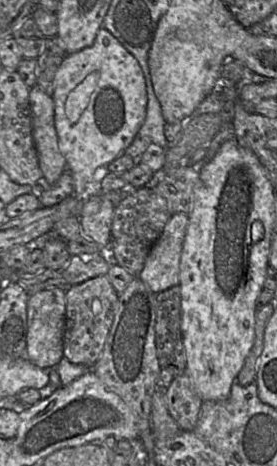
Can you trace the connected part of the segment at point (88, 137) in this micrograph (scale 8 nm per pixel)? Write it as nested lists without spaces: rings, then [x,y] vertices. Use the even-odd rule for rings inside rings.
[[[103,26],[98,30],[95,40],[93,44],[89,47],[83,48],[78,52],[67,54],[62,61],[61,65],[59,66],[55,78],[54,78],[54,92],[52,95],[52,99],[54,101],[54,109],[55,109],[55,129],[57,132],[58,137],[58,144],[59,149],[62,153],[62,155],[65,157],[67,162],[67,168],[71,171],[71,176],[73,178],[73,185],[74,185],[74,195],[75,196],[88,196],[91,194],[92,189],[96,189],[100,185],[95,185],[95,179],[94,179],[94,172],[99,167],[107,166],[109,163],[111,163],[113,160],[115,160],[117,157],[124,154],[125,149],[132,143],[134,137],[138,133],[140,127],[144,123],[145,117],[146,117],[146,106],[147,106],[147,90],[146,90],[146,82],[144,78],[143,71],[136,60],[136,58],[128,51],[126,50],[120,42],[112,35],[110,31],[108,31]],[[92,72],[99,72],[99,80],[96,85],[95,90],[93,91],[90,101],[82,115],[80,116],[79,120],[76,123],[72,123],[66,116],[65,113],[65,103],[68,98],[68,95],[86,78],[87,75],[91,74]]]

